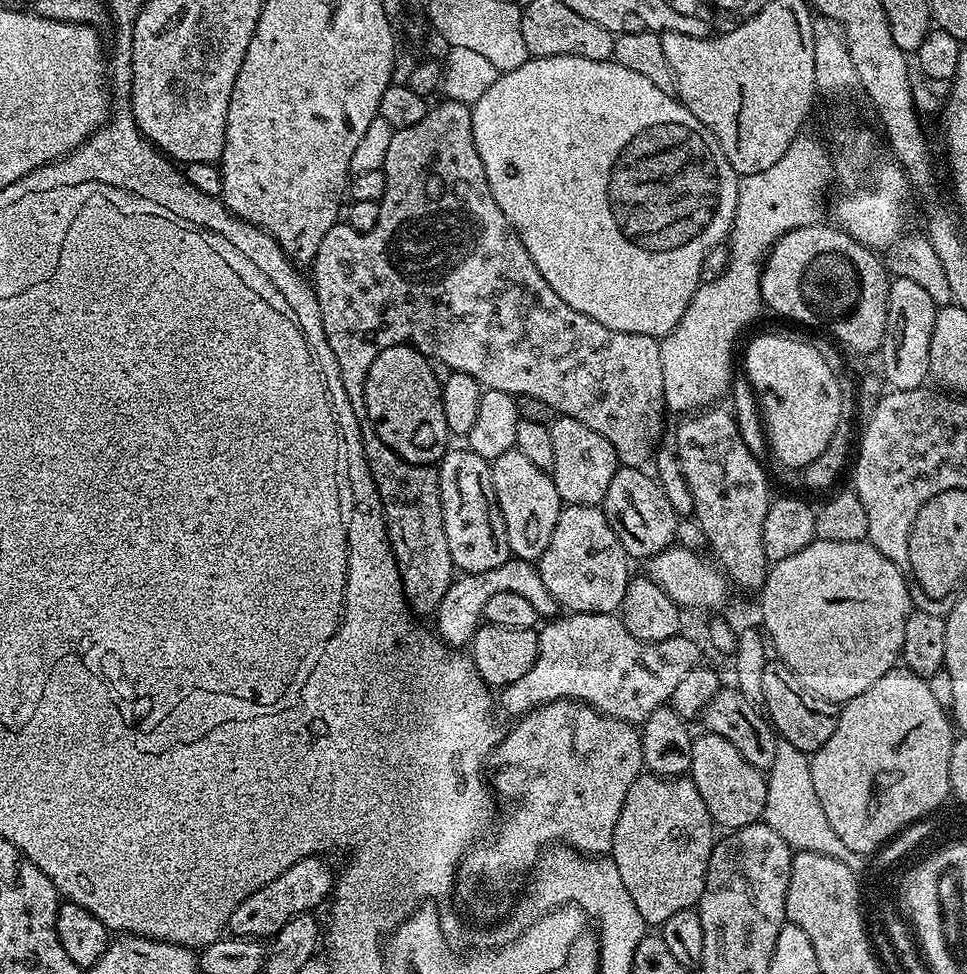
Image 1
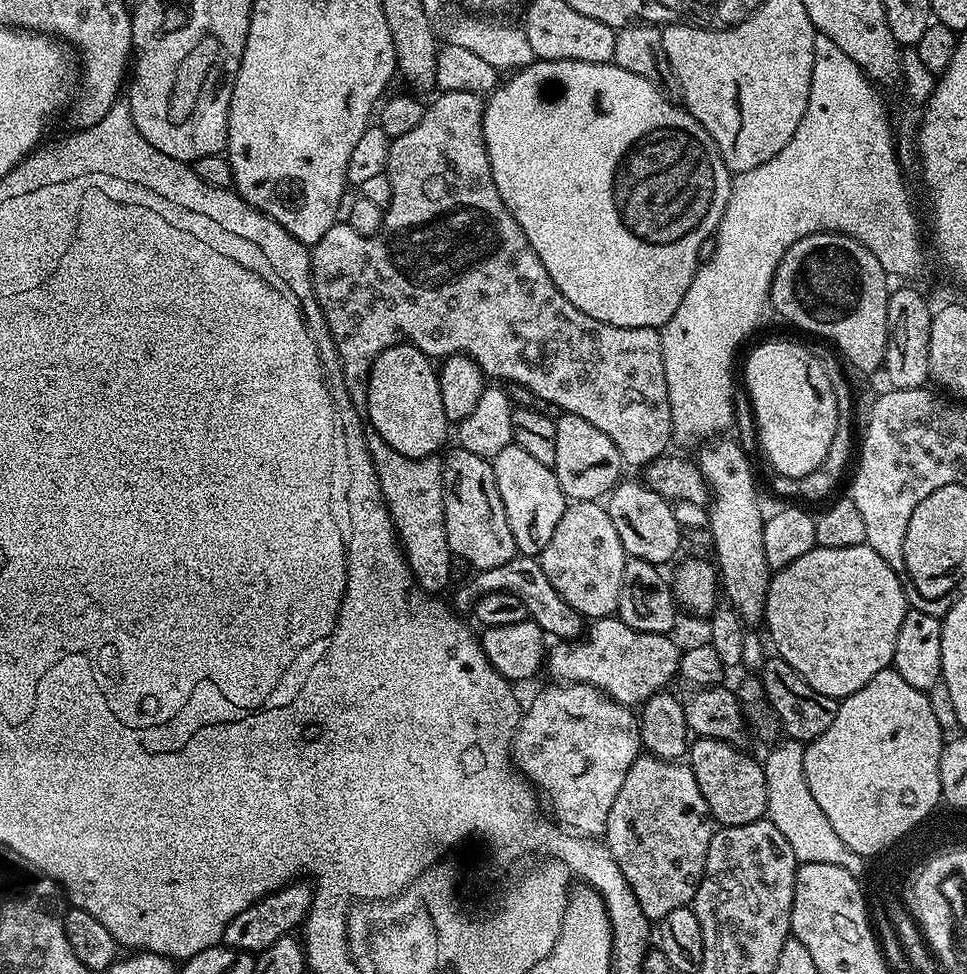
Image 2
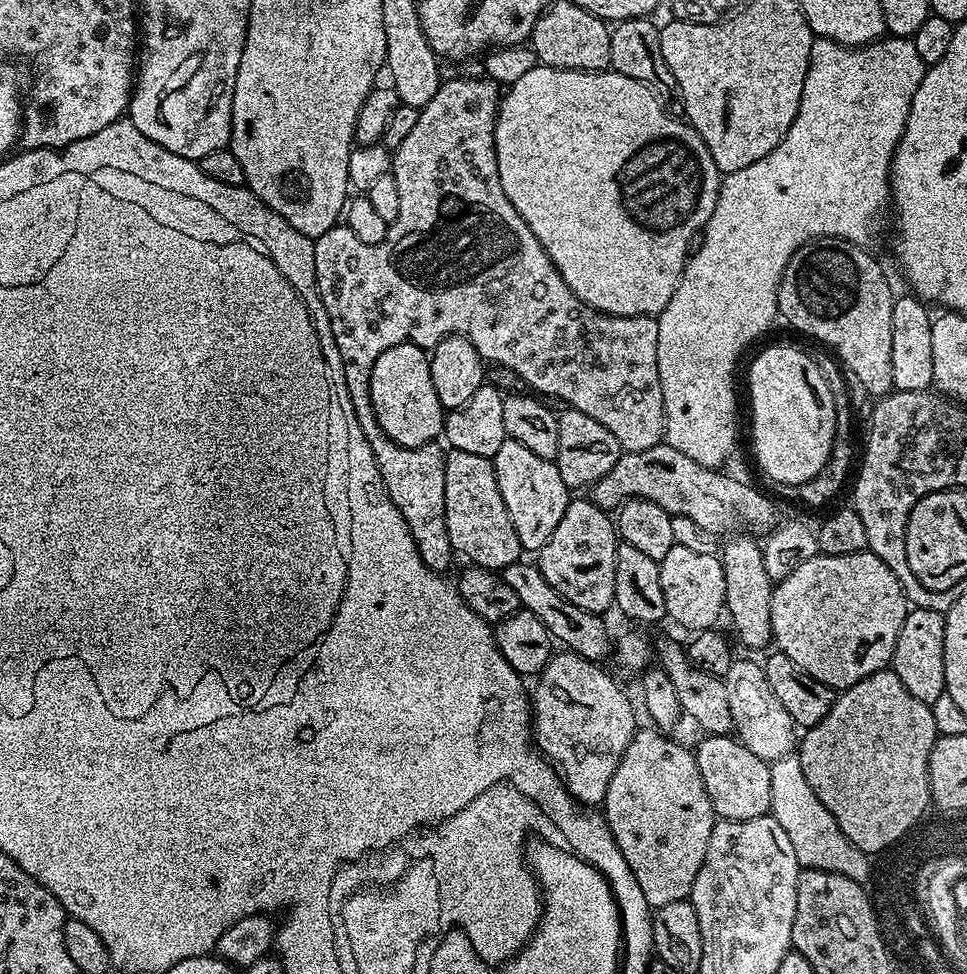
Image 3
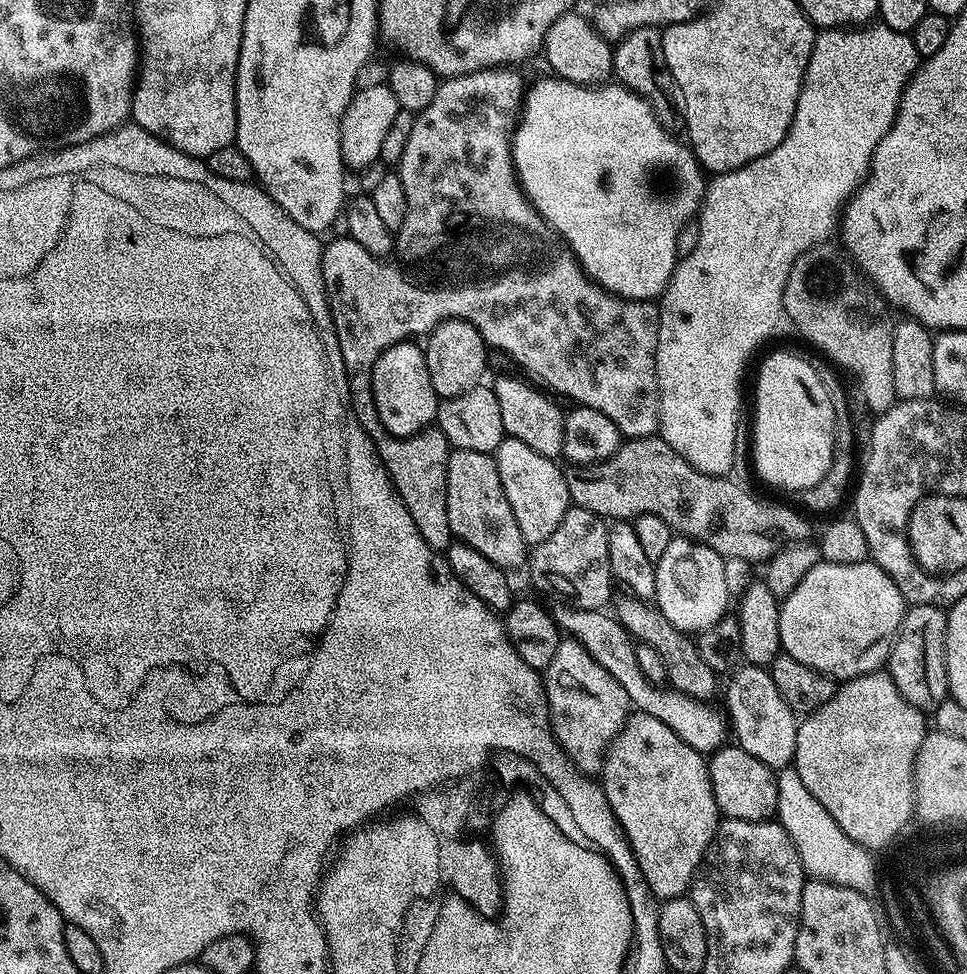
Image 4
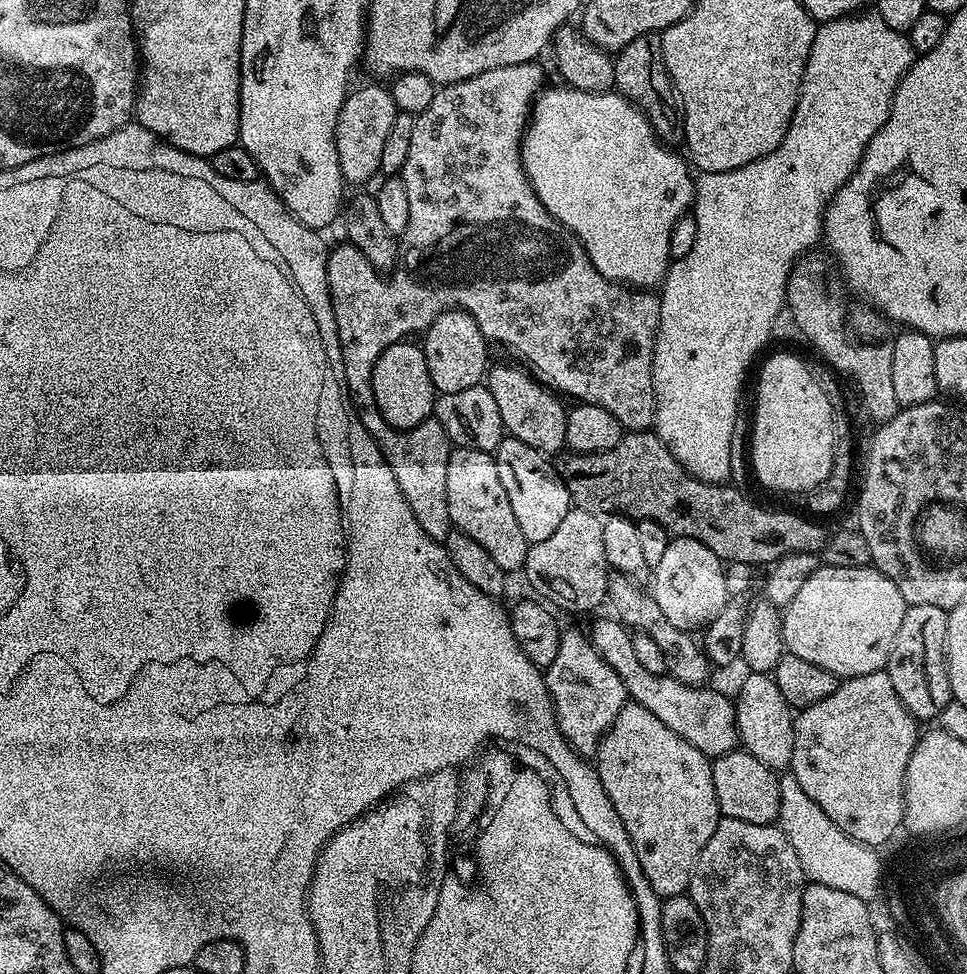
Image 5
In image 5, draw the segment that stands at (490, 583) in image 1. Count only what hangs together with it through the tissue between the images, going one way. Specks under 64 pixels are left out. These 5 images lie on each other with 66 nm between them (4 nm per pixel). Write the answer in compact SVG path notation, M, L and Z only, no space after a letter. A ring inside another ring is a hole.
M596 620L592 624L590 639L594 650L600 652L600 656L622 678L629 697L635 703L646 706L654 718L658 718L664 725L670 726L674 734L686 738L690 746L702 750L705 756L715 758L733 751L740 739L739 730L736 727L736 706L731 699L724 697L722 693L715 692L712 686L697 686L683 684L667 674L659 676L650 674L634 658L633 633L625 628L619 620Z

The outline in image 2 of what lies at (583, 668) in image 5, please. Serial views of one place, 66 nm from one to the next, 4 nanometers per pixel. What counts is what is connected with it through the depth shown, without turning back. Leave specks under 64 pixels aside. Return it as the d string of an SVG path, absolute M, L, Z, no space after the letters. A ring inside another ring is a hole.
M552 682L549 688L544 688L536 697L531 697L530 703L532 703L532 713L529 713L528 718L524 721L524 727L521 729L516 746L519 749L517 756L520 758L520 763L528 772L532 773L536 780L540 780L541 784L544 784L548 792L551 792L552 800L555 801L560 816L572 821L572 824L579 824L581 828L585 828L589 837L603 837L606 818L610 814L610 806L614 806L614 798L618 798L618 790L622 790L622 782L626 782L626 774L630 770L630 766L634 766L634 762L642 754L640 721L637 713L629 705L610 699L605 692L599 692L594 686L575 682Z

